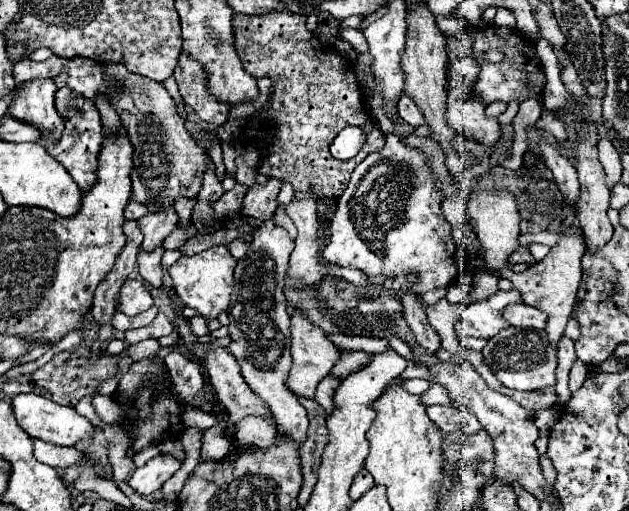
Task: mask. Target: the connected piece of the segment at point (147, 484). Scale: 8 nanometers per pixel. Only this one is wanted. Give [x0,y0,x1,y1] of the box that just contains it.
[129,455,181,495]

